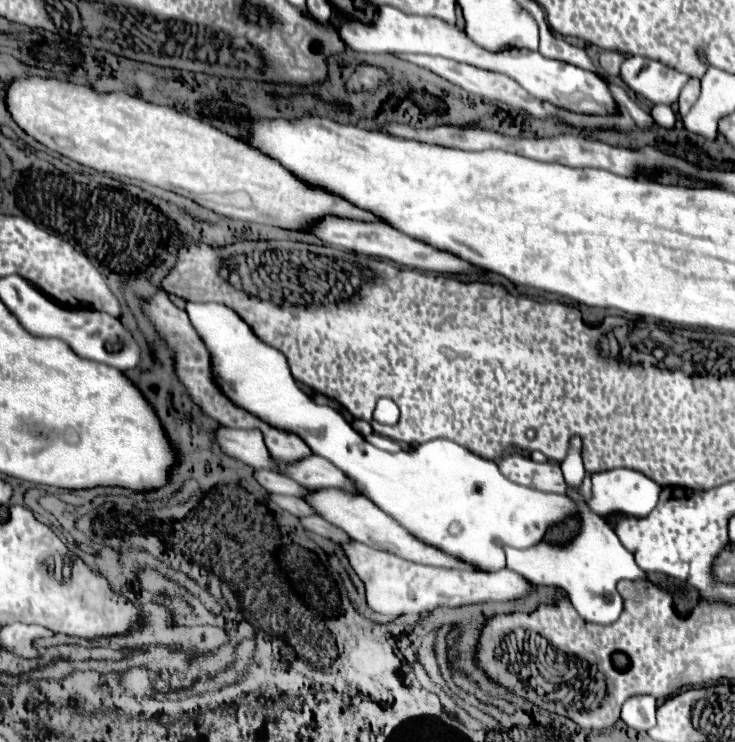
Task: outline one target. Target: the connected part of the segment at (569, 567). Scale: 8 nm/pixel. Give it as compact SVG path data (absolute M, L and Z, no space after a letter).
M578 436L572 438L568 454L560 462L564 478L570 484L568 496L572 496L574 500L580 500L582 526L580 526L578 536L566 546L548 544L542 540L540 544L526 548L526 550L508 548L506 560L508 560L510 570L532 580L532 584L562 588L568 594L568 600L572 602L576 612L584 620L594 622L594 624L612 624L622 612L622 598L616 590L616 584L620 580L634 580L634 582L642 580L642 582L646 582L646 572L642 568L638 568L638 564L634 562L634 556L620 544L616 532L608 526L608 522L600 516L594 516L588 508L584 508L582 496L576 492L576 486L582 482L582 478L586 474L584 466L582 466L582 456L580 456L582 444L578 440L580 440Z

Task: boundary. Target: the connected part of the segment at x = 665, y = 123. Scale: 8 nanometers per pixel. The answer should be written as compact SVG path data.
M654 106L650 114L656 120L656 124L660 124L662 128L672 128L676 122L676 114L672 112L670 106Z

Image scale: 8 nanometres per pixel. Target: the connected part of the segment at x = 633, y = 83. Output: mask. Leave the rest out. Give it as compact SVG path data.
M630 56L622 62L620 78L630 90L644 96L652 104L674 104L688 80L688 76L680 72L640 56Z

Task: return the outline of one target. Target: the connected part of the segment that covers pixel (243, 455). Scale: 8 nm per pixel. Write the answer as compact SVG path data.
M220 428L216 432L216 440L224 448L226 454L254 466L254 468L268 468L270 472L280 472L278 464L270 456L262 434L254 430L234 430L234 428Z

